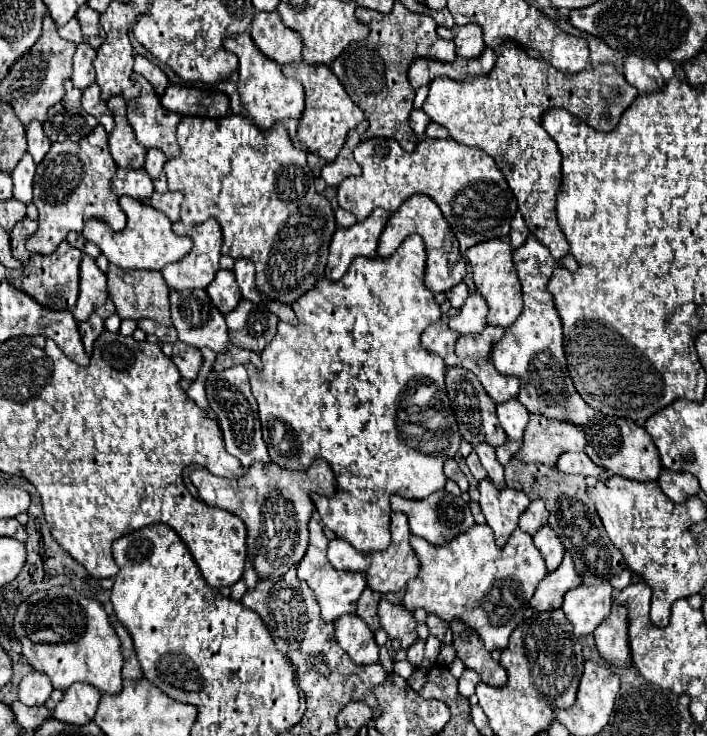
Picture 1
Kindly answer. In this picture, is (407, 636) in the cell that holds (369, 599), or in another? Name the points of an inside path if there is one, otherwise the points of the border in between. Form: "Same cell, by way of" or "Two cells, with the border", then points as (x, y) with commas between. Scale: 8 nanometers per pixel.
Two cells, with the border (380, 628), (378, 604), (379, 601), (382, 599), (382, 596)

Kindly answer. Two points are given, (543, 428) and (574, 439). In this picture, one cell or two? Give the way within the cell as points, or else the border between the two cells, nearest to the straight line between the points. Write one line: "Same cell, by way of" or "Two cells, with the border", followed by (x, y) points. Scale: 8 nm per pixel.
Same cell, by way of (548, 436)

